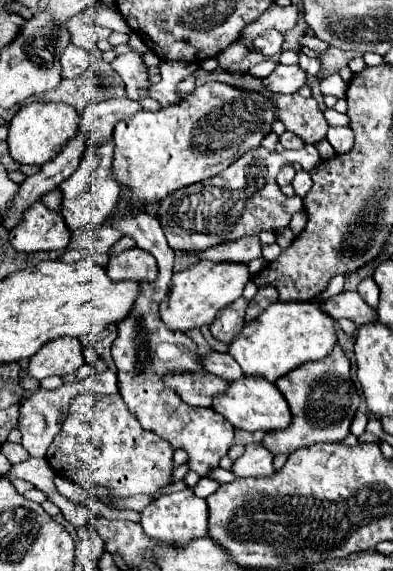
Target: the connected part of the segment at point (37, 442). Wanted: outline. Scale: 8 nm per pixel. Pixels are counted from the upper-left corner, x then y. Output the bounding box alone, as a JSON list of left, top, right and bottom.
[18,370,118,458]

